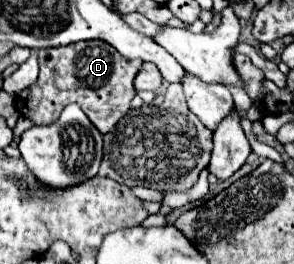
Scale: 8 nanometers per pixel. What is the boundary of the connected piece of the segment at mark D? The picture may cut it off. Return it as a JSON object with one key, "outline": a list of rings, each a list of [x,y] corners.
{"outline":[[[78,41],[56,49],[38,51],[40,75],[36,83],[16,95],[16,109],[34,125],[52,125],[58,121],[68,103],[78,103],[100,133],[108,133],[128,113],[130,101],[136,97],[134,77],[142,61],[128,61],[104,41]]]}

